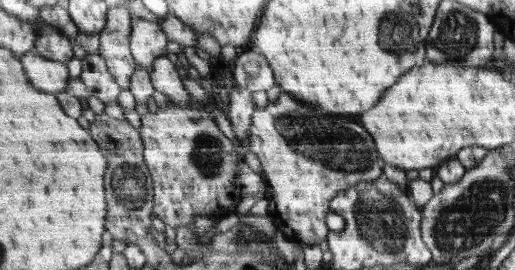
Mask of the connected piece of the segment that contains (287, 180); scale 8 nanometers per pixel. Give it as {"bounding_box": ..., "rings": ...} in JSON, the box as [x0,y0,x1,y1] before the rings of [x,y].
{"bounding_box":[249,92,385,246],"rings":[[[280,92],[276,100],[268,102],[265,107],[255,111],[249,133],[252,142],[251,151],[260,160],[266,180],[269,179],[267,217],[277,223],[280,231],[294,243],[317,246],[323,241],[328,241],[331,230],[325,223],[325,217],[331,211],[331,201],[340,192],[347,191],[353,185],[357,185],[361,181],[375,181],[385,173],[384,169],[379,167],[379,163],[375,163],[371,175],[367,173],[367,177],[363,177],[363,179],[359,177],[359,173],[331,171],[329,167],[325,167],[325,171],[323,171],[323,163],[317,163],[313,159],[307,159],[305,155],[295,153],[275,125],[277,125],[277,119],[283,117],[285,113],[307,113],[307,111],[313,111],[313,107],[305,107],[293,95]]]}

